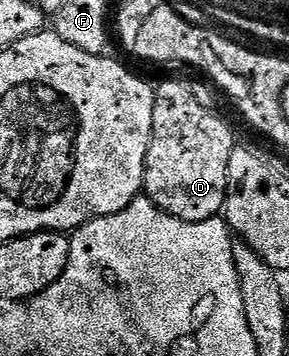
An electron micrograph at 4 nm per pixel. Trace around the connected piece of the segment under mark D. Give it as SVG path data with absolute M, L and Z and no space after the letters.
M165 82L153 91L153 138L147 148L145 161L144 197L150 198L157 207L184 222L205 222L224 211L225 193L229 191L227 164L235 149L229 126L217 114L212 114L185 82Z

